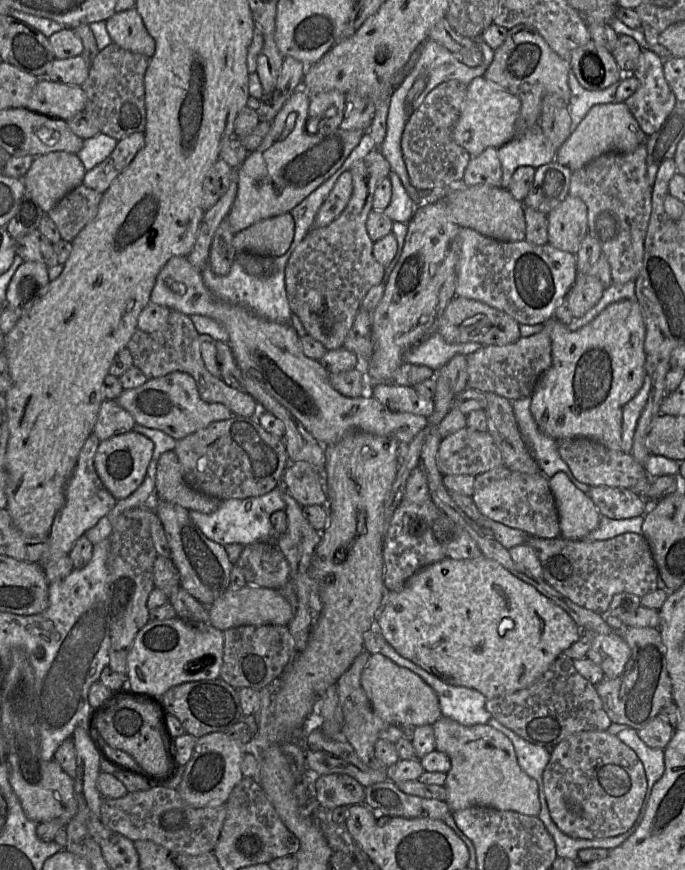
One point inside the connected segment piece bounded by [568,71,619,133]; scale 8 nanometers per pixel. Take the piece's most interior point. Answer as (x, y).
(581, 101)

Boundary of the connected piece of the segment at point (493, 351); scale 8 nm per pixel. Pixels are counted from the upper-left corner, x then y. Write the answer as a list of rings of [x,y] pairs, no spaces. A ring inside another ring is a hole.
[[[548,322],[541,332],[520,337],[507,345],[488,345],[467,355],[467,387],[493,392],[510,401],[530,396],[541,375],[551,366],[552,347]]]

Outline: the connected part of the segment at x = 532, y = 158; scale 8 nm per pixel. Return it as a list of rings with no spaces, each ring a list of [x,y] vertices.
[[[539,124],[518,133],[511,141],[497,149],[502,168],[501,188],[509,187],[515,170],[521,166],[535,169],[555,161],[556,151],[545,137]]]

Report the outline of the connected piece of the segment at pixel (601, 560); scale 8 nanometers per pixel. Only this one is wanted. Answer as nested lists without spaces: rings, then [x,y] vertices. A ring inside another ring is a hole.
[[[628,532],[597,541],[529,536],[525,544],[536,553],[543,578],[552,588],[602,616],[615,594],[626,592],[642,597],[658,589],[659,572],[651,548],[641,534]]]

